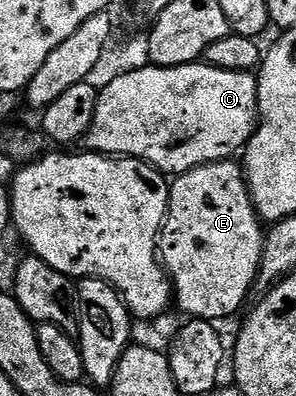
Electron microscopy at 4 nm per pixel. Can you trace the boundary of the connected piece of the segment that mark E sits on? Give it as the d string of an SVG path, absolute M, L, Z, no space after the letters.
M230 159L200 165L174 176L169 187L169 205L165 208L157 251L171 282L172 300L186 313L186 318L194 321L221 323L224 317L239 312L249 287L254 286L257 272L261 269L261 252L265 242L263 227L253 210L242 166L235 162Z

